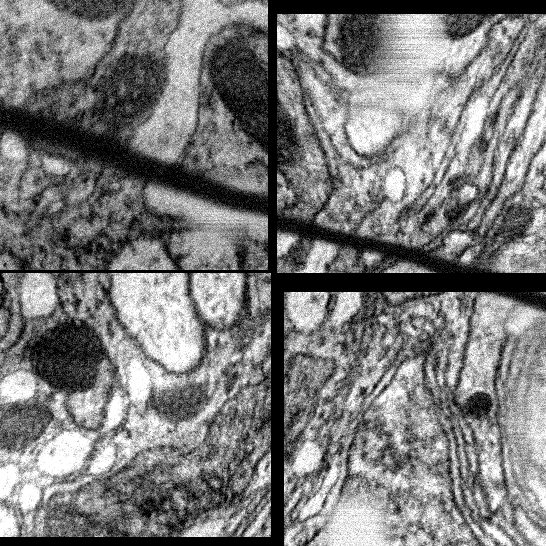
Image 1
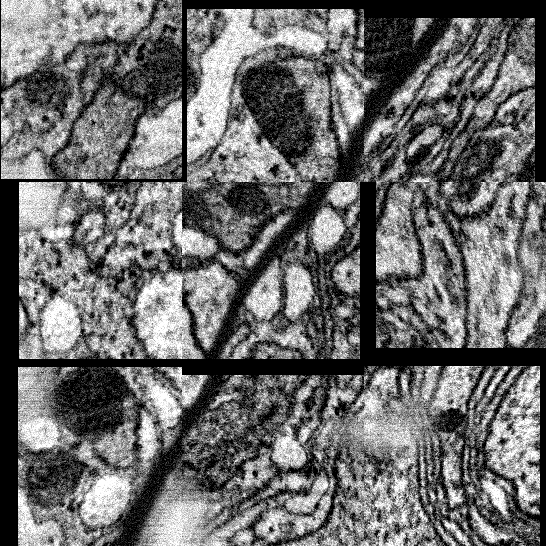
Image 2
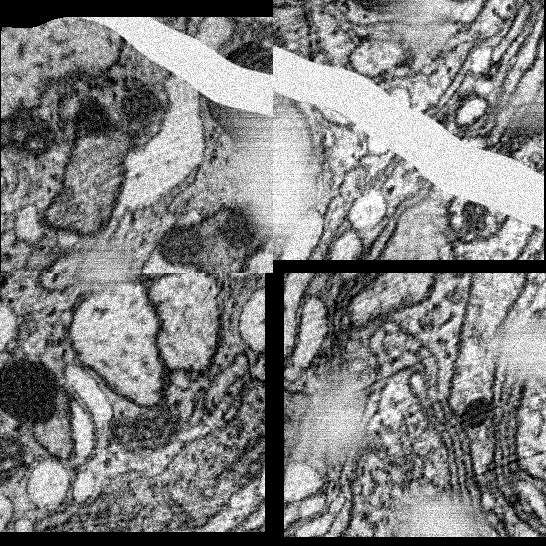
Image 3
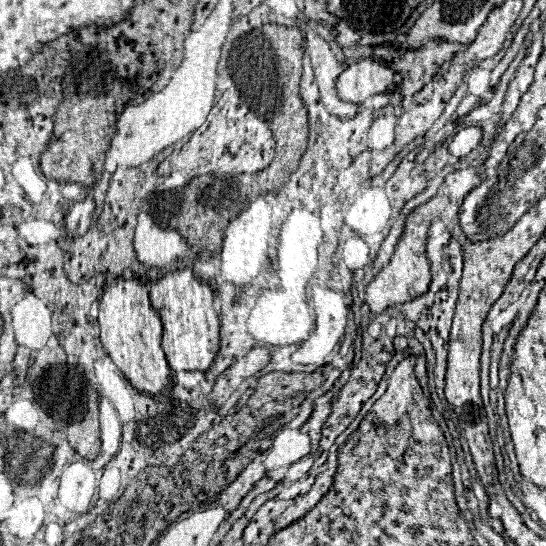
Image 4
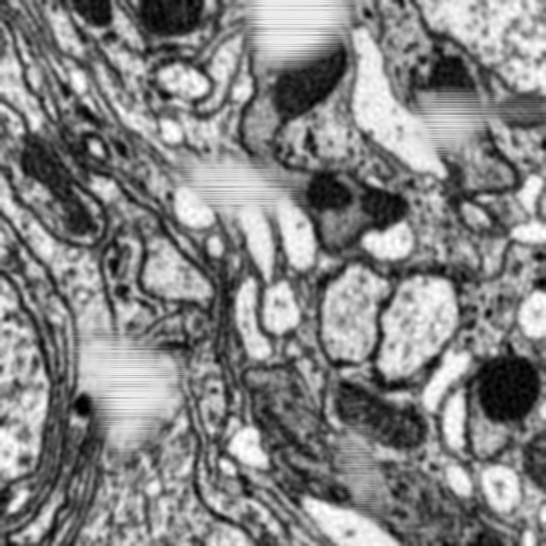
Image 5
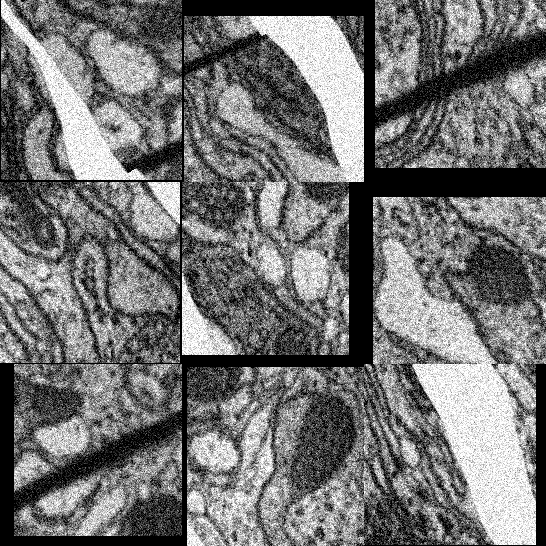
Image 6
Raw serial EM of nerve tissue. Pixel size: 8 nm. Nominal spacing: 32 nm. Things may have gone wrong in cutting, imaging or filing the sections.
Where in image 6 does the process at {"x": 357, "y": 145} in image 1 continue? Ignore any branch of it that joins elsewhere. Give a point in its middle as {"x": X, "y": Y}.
{"x": 215, "y": 450}

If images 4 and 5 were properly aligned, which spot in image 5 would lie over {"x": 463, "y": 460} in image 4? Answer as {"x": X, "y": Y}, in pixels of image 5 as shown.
{"x": 89, "y": 453}

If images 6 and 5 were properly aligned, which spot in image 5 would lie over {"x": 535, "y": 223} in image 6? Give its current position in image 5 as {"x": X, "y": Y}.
{"x": 487, "y": 27}

